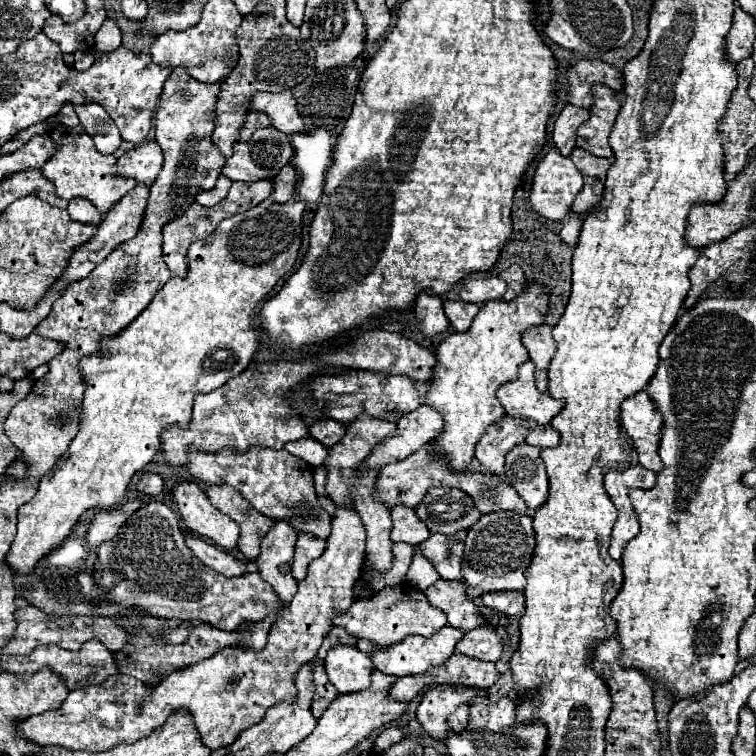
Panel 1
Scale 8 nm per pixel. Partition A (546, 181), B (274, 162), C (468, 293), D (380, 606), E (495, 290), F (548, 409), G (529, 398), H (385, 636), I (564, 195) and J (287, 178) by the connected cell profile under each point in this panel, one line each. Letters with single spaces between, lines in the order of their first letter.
A I
B
C E
D H
F G
J

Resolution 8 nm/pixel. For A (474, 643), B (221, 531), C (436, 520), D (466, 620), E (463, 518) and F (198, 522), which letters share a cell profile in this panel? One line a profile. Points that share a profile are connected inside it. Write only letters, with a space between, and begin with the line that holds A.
A
B F
C E
D

